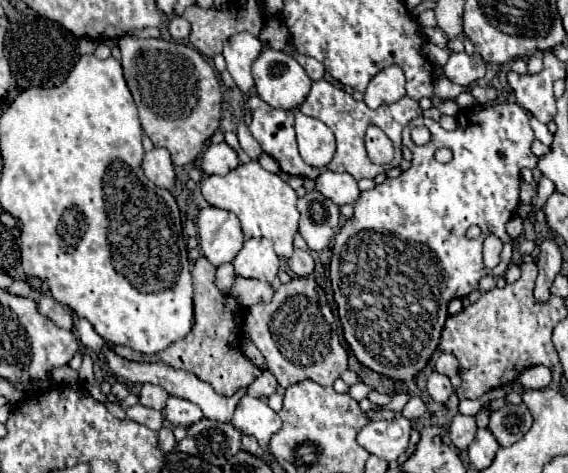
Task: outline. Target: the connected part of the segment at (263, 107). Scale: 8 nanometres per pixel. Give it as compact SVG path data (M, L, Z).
M251 96L247 100L247 108L251 110L251 124L249 124L249 130L253 134L253 138L261 144L263 152L267 152L269 156L273 156L281 170L287 172L287 174L299 174L299 176L305 176L305 178L317 178L321 174L319 168L313 168L313 166L307 166L301 156L299 156L299 150L297 150L297 140L295 140L295 130L293 130L293 112L291 110L277 110L277 108L271 108L267 102L263 102L259 96Z

